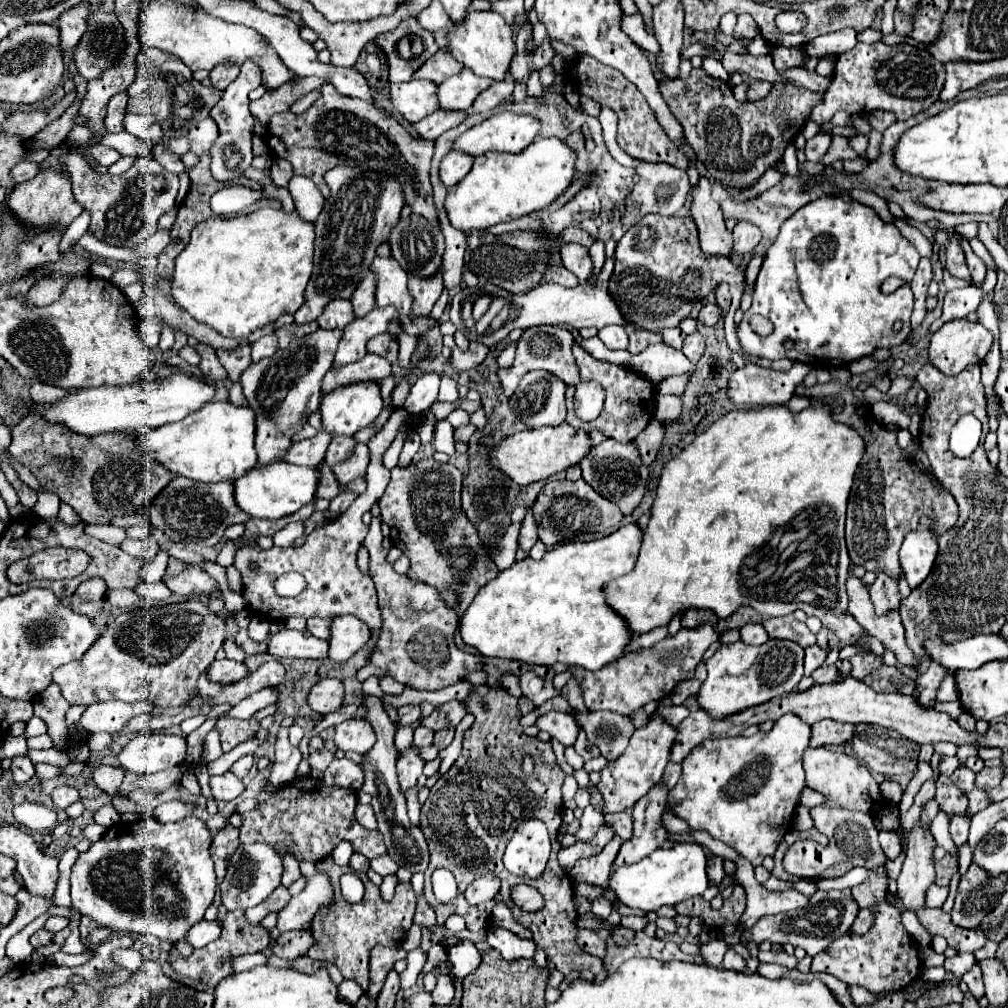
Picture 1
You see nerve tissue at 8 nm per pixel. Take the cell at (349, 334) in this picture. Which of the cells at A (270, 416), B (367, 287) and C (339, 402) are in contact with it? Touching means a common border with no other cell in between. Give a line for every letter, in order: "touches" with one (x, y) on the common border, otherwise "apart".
A: touches (336, 349)
B: touches (366, 313)
C: apart

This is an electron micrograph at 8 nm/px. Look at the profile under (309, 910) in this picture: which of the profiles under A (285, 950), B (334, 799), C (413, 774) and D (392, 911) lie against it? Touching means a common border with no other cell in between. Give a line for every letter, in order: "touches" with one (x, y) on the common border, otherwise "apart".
A: touches (294, 930)
B: touches (307, 860)
C: apart
D: touches (332, 890)

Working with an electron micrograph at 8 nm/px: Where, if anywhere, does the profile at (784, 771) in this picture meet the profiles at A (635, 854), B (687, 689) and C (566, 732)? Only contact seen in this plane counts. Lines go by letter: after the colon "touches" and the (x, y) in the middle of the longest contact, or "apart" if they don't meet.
A: touches (667, 798)
B: apart
C: apart

